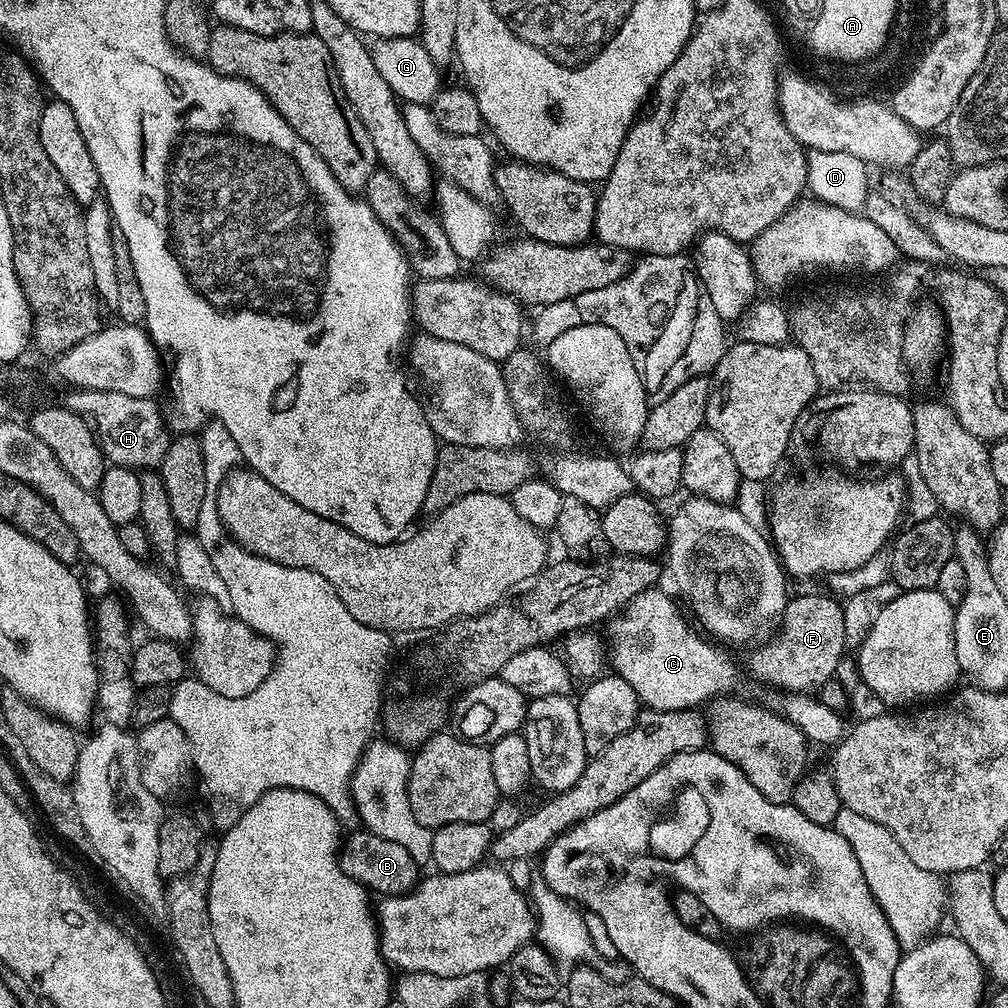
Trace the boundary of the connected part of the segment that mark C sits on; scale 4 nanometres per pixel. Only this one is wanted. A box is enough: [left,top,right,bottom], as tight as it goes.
[610,586,744,710]

